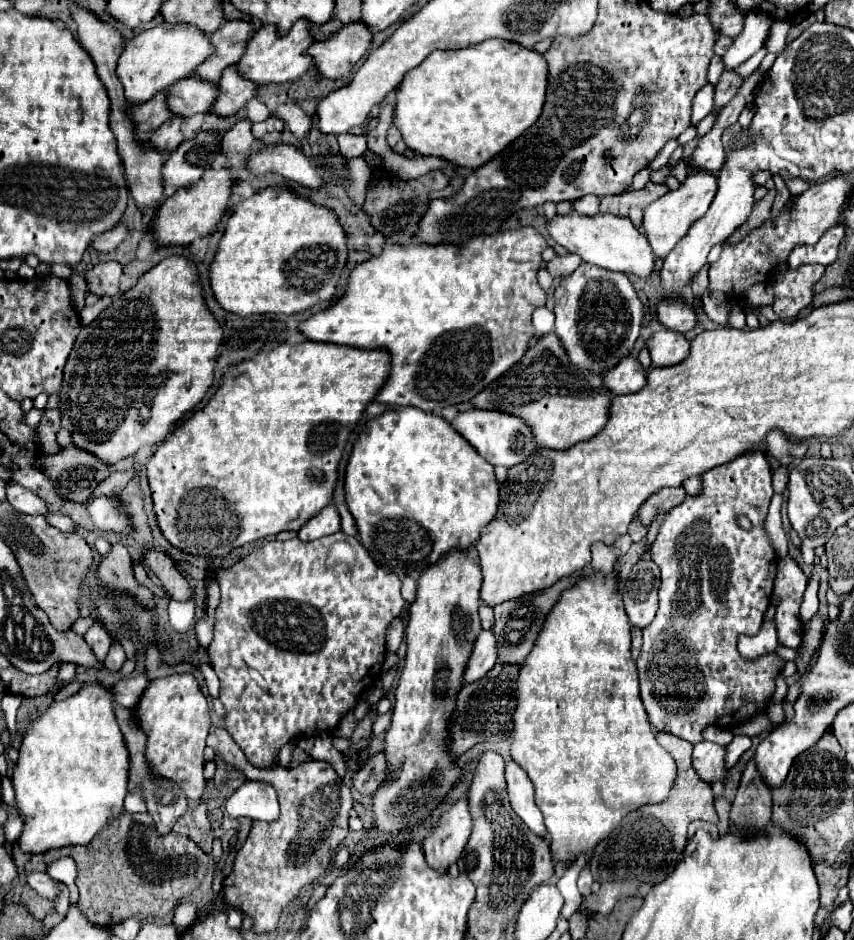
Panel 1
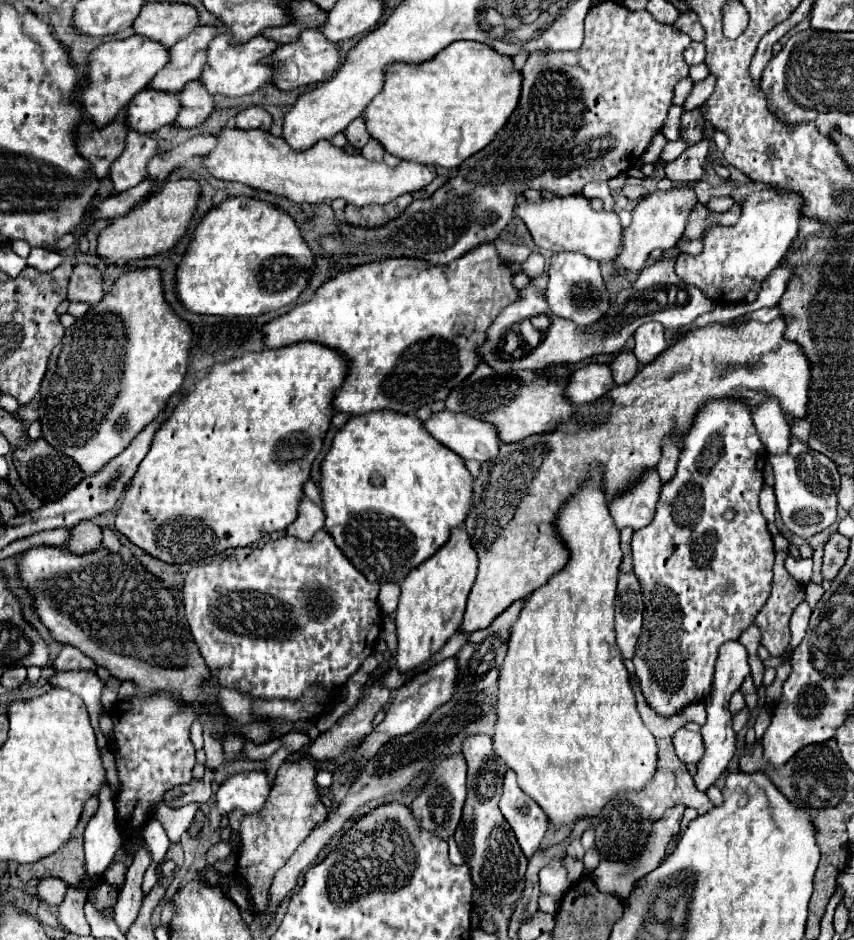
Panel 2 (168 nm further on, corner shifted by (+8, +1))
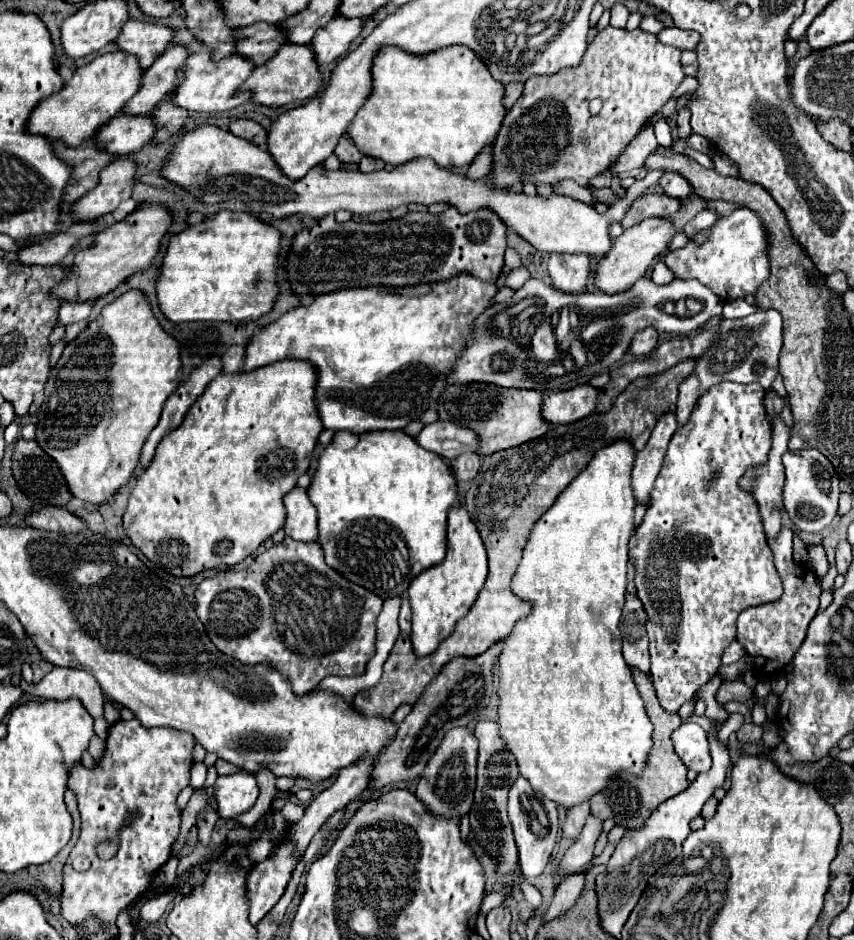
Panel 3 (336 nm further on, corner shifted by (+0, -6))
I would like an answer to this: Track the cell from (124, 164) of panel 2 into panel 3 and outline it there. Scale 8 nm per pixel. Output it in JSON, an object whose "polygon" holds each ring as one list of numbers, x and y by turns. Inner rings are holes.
{"polygon":[[128,157,106,165,100,173,98,185,70,205,76,221,96,221,114,211,122,201,130,199,136,183,136,163]]}

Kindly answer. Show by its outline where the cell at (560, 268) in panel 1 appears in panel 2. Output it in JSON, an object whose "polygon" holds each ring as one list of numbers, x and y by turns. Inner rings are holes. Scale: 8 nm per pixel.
{"polygon":[[532,254,524,264,522,270,530,276,530,278,538,278,544,272,544,256,542,254]]}

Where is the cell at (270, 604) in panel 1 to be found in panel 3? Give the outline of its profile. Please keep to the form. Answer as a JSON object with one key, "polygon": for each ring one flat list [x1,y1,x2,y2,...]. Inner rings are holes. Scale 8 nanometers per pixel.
{"polygon":[[284,537,282,543,276,543,258,555,248,569,218,571,218,575,204,579,194,597,198,619,204,623,208,637,222,653,248,665,262,661,272,663,272,667,292,683,296,695,316,689,316,685,328,675,362,675,366,663,376,653,376,617,382,611,382,599,364,591,364,587,348,583,342,575,336,575,336,571,324,563,324,551,320,551,318,541,298,543],[312,585,320,589,320,595,310,593]]}

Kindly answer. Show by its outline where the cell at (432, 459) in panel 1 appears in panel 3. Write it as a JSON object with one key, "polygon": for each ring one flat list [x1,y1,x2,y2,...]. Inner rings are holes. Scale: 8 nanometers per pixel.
{"polygon":[[350,431,336,433,332,443,322,451,306,493,318,511,318,543,324,549,328,567,382,599,406,593,418,573,444,559,446,515,452,505,460,503,456,479,448,463,432,455,432,451,420,449,414,437,404,431,370,431,364,435,352,435]]}

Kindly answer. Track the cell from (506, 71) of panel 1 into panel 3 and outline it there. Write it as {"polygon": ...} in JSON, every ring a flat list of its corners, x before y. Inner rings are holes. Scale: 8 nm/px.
{"polygon":[[452,45,428,55,412,55,400,47,382,47,372,61,372,93,348,125,346,135,364,155,382,159,394,167,418,157,432,157,440,167,462,169,468,167,500,131,500,123,506,115,502,93,504,87,492,79,484,63,468,47]]}

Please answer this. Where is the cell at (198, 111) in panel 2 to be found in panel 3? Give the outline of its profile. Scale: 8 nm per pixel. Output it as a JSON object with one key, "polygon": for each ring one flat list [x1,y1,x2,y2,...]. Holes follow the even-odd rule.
{"polygon":[[168,97,156,105,156,109,150,113,152,121,156,123,156,133,152,137,152,143,164,143,168,141,174,133,182,129,186,123,186,111,180,111]]}

